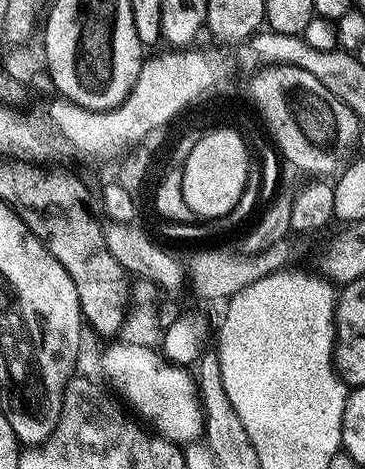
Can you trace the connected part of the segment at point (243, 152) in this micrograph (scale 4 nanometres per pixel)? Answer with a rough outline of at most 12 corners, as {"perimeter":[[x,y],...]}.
{"perimeter":[[230,126],[206,131],[184,164],[199,218],[229,214],[247,178],[247,144]]}

